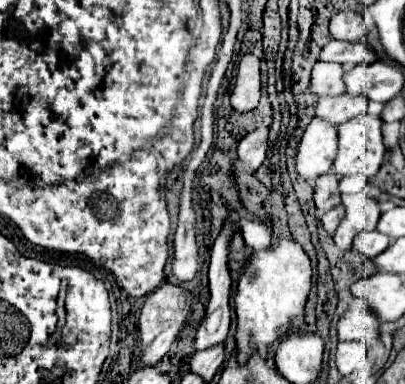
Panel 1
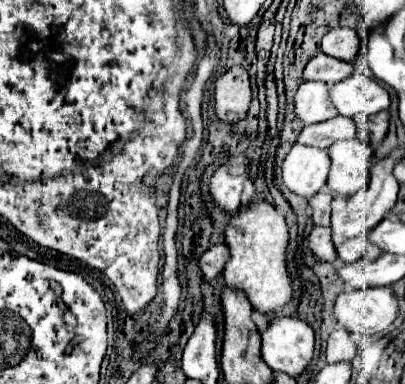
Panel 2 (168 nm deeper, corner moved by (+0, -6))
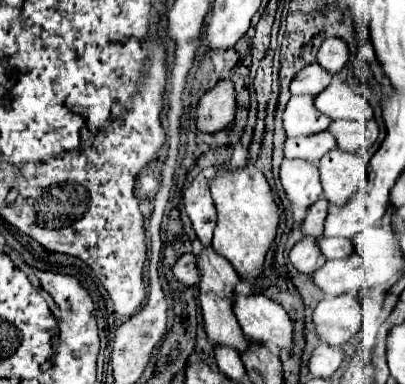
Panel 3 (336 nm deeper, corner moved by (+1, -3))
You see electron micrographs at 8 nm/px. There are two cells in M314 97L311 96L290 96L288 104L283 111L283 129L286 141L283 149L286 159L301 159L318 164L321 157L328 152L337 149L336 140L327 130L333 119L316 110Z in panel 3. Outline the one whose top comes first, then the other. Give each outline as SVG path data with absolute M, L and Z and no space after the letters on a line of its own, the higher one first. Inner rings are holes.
M290 96L283 111L286 138L310 136L327 131L333 119L316 110L314 97Z
M327 130L316 135L287 138L283 153L286 159L318 164L321 157L334 149L337 149L336 140Z

